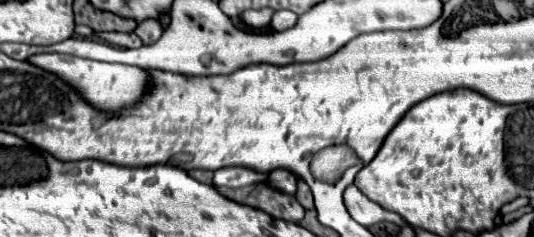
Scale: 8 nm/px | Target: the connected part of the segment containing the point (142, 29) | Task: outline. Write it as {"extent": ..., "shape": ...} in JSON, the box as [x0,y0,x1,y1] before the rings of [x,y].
{"extent":[134,19,164,45],"shape":[[[146,19],[146,21],[138,23],[134,33],[148,45],[148,43],[154,43],[164,33],[164,27],[162,27],[160,19]]]}

